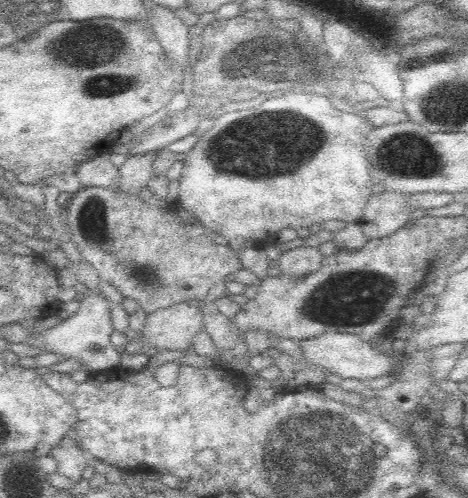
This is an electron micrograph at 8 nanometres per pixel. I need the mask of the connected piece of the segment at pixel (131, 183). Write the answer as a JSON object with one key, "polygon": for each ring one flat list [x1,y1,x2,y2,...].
{"polygon":[[158,151,144,155,130,156,119,169,121,182,118,188,125,194,144,193,150,178,153,176,153,165]]}

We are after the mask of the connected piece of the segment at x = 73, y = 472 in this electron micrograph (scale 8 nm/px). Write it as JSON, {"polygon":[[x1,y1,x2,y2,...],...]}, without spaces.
{"polygon":[[69,433,59,444,52,448,52,456,56,458,56,472,64,475,72,482,80,480,88,458,80,444,74,440,73,433]]}

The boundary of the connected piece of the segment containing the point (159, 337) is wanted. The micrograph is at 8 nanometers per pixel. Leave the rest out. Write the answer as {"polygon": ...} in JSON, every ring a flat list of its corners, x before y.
{"polygon":[[180,302,168,308,159,308,146,316,145,323,140,335,145,338,145,342,160,352,165,350,183,351,190,348,192,339,203,327,203,312,198,303]]}

